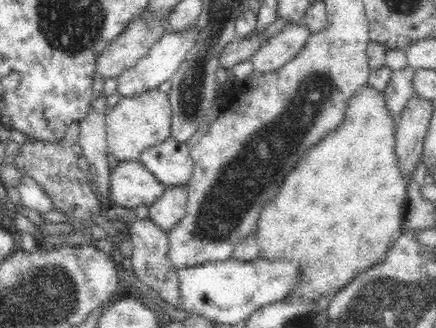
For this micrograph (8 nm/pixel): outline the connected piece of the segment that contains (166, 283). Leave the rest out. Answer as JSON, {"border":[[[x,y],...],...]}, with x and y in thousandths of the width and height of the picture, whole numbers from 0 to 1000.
{"border":[[[342,659],[314,668],[312,677],[300,683],[298,698],[291,704],[289,720],[303,732],[305,768],[300,787],[289,799],[300,829],[335,866],[346,884],[360,893],[369,915],[378,918],[383,930],[404,936],[408,921],[408,845],[406,823],[390,814],[385,790],[381,790],[381,756],[385,756],[385,729],[381,729],[383,707],[362,695],[362,686],[349,677]]]}

